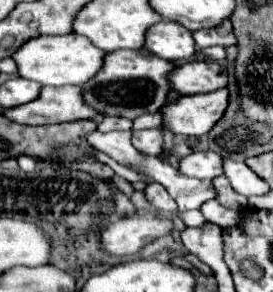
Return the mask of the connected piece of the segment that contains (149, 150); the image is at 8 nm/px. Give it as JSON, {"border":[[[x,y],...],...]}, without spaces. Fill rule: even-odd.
{"border":[[[148,128],[148,130],[134,130],[132,144],[144,156],[160,156],[164,148],[164,130],[162,128]]]}

